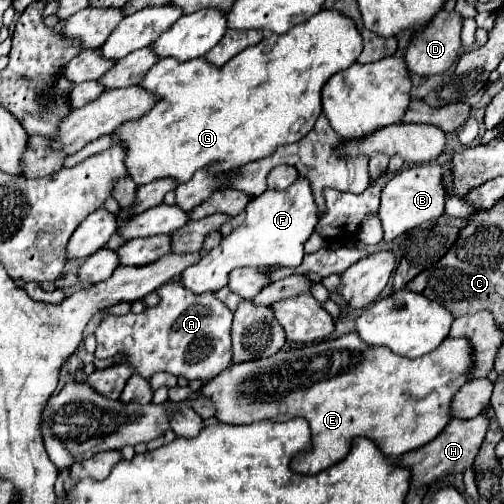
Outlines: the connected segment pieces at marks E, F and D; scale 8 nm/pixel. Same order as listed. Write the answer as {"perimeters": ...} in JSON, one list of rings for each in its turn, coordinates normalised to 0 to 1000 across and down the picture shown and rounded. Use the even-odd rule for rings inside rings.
{"perimeters":[[[[690,661],[663,677],[639,677],[611,688],[552,696],[536,712],[456,724],[456,732],[440,736],[421,756],[413,756],[397,780],[417,788],[417,796],[425,796],[429,831],[437,839],[484,843],[520,831],[536,831],[536,835],[571,835],[579,827],[611,831],[619,859],[619,895],[591,903],[591,911],[579,915],[579,931],[591,938],[623,942],[671,919],[694,895],[694,875],[702,867],[742,871],[750,887],[778,911],[802,903],[806,895],[853,879],[853,871],[865,871],[897,831],[893,800],[905,776],[937,752],[937,732],[940,732],[937,708],[940,708],[940,692],[933,688],[933,677],[921,669],[913,673],[889,669],[881,673],[881,681],[869,685],[869,692],[829,712],[806,712],[782,704],[770,688],[734,688],[730,681],[718,681],[718,673],[710,673],[706,661]],[[671,696],[694,696],[698,704],[710,704],[714,716],[679,736],[671,736],[667,724],[663,736],[663,704]]],[[[595,347],[587,363],[563,379],[520,383],[504,391],[488,415],[484,442],[444,470],[437,490],[405,506],[393,526],[381,526],[361,542],[365,569],[385,581],[433,577],[452,562],[452,542],[468,530],[591,530],[603,510],[603,482],[619,466],[627,442],[631,411],[615,379],[615,359]]],[[[873,22],[841,62],[833,62],[810,101],[806,101],[806,129],[817,145],[829,145],[829,149],[869,149],[869,145],[881,145],[893,137],[893,129],[909,117],[909,105],[913,105],[913,93],[917,93],[917,77],[913,77],[913,65],[917,65],[917,46],[921,46],[921,34],[905,22]]]]}

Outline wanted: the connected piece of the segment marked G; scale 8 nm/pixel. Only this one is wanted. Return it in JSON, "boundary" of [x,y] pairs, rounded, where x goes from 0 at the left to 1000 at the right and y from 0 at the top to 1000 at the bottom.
{"boundary":[[[639,18],[631,30],[615,34],[611,42],[579,54],[571,65],[563,69],[528,69],[512,89],[504,93],[488,93],[480,105],[472,105],[464,117],[456,117],[444,133],[437,133],[433,141],[421,145],[421,125],[413,125],[405,113],[385,115],[369,125],[353,125],[353,117],[317,117],[286,153],[282,161],[282,173],[310,185],[321,200],[298,220],[290,224],[286,232],[278,232],[274,240],[258,240],[258,244],[246,244],[234,252],[230,268],[234,276],[246,284],[250,292],[250,331],[254,331],[254,343],[258,351],[274,363],[274,367],[286,367],[286,363],[298,363],[306,355],[321,355],[321,351],[345,351],[353,363],[361,359],[373,359],[393,335],[417,327],[417,323],[429,323],[429,335],[433,339],[452,339],[452,335],[468,335],[468,331],[480,331],[488,323],[500,323],[500,319],[512,319],[512,315],[524,315],[528,308],[540,308],[552,292],[560,288],[575,288],[575,284],[587,284],[595,280],[627,244],[631,228],[639,224],[639,200],[635,200],[635,181],[643,173],[643,165],[671,141],[679,137],[690,137],[694,129],[706,125],[710,109],[718,105],[718,69],[710,62],[710,54],[702,54],[702,42],[698,38],[687,38],[687,30],[671,30],[671,22],[655,22],[655,18]]]}

